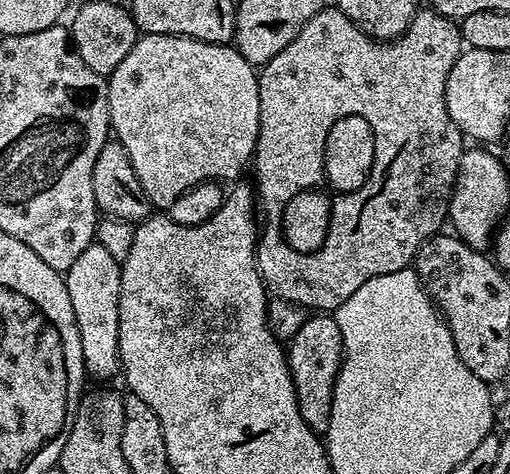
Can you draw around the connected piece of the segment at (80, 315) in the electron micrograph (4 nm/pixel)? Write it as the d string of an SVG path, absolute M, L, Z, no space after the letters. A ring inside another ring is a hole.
M93 241L70 265L64 275L66 293L70 293L70 306L74 308L74 321L78 321L78 337L82 341L82 361L85 376L100 381L112 381L120 371L118 349L118 301L122 289L121 260L110 257L102 245Z

